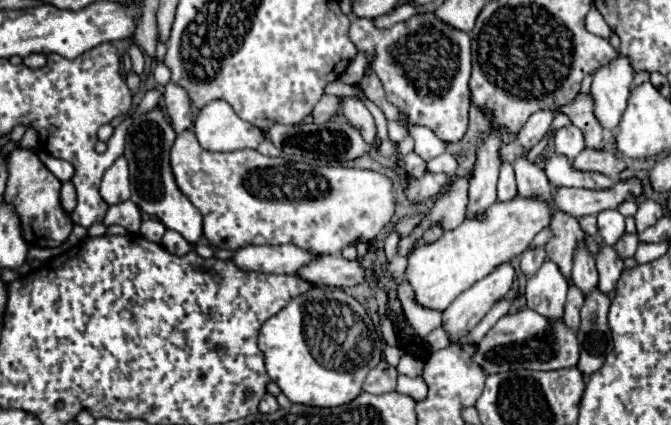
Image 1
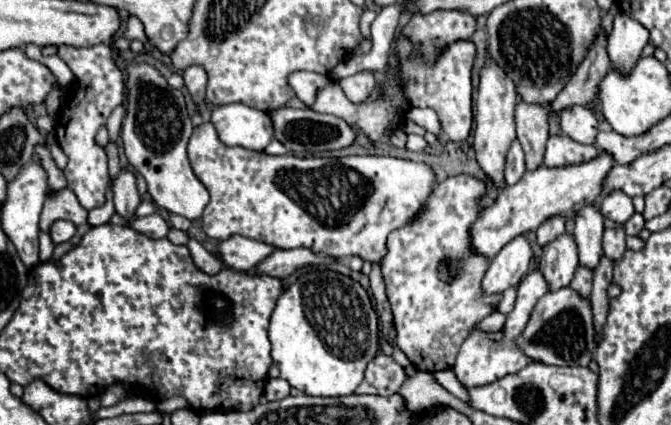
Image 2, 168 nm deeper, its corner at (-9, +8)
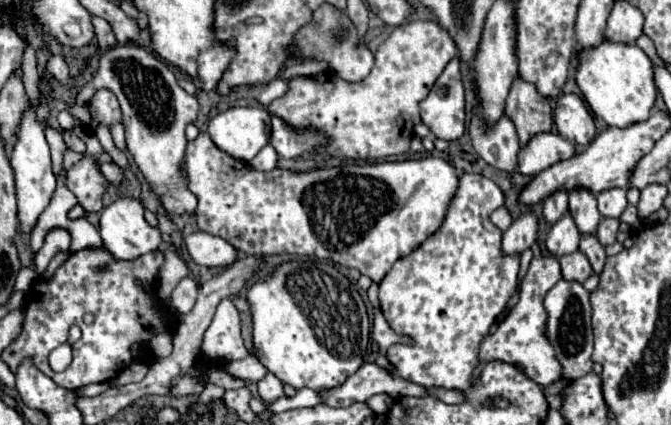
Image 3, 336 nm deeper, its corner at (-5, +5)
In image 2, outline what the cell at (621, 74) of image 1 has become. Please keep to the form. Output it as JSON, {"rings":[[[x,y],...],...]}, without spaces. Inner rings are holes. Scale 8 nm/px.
{"rings":[[[619,14],[613,22],[613,30],[609,34],[609,58],[615,68],[631,68],[635,60],[639,60],[643,46],[649,42],[649,32],[643,24],[633,20],[627,14]]]}

